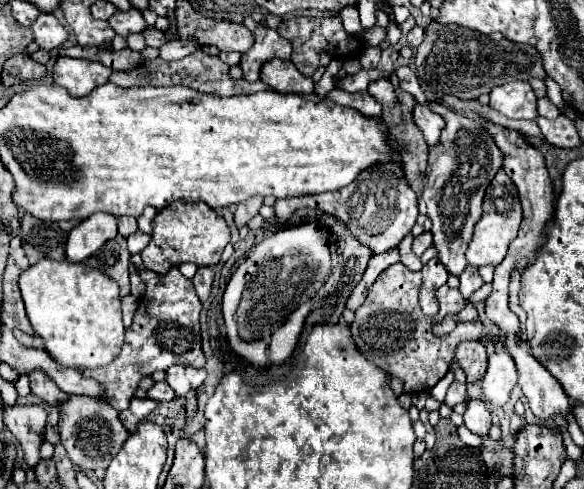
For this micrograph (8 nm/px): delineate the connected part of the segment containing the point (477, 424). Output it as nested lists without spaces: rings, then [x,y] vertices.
[[[475,398],[475,400],[469,402],[467,412],[463,414],[463,418],[465,418],[465,426],[467,426],[473,434],[477,434],[477,436],[487,434],[489,428],[491,428],[491,410],[489,410],[487,404],[485,404],[483,400],[479,400],[479,398]]]

